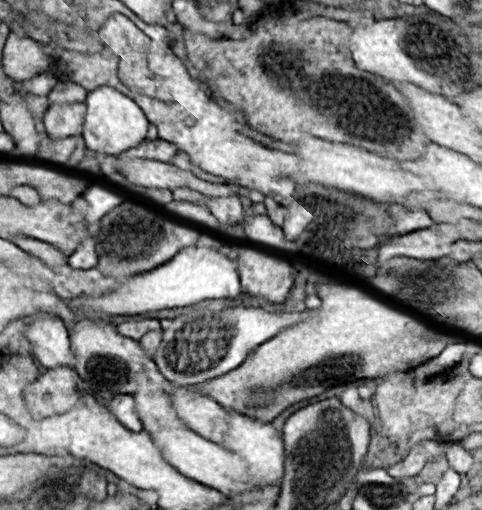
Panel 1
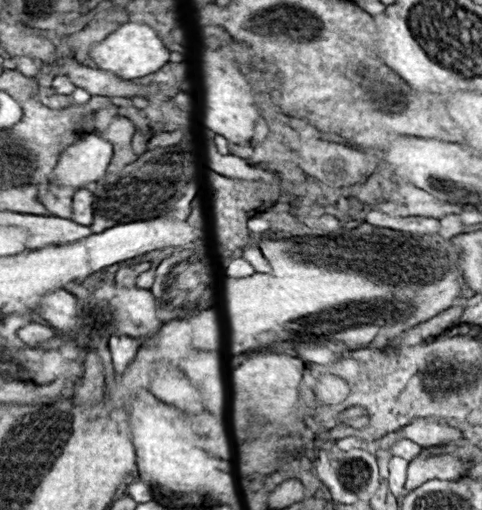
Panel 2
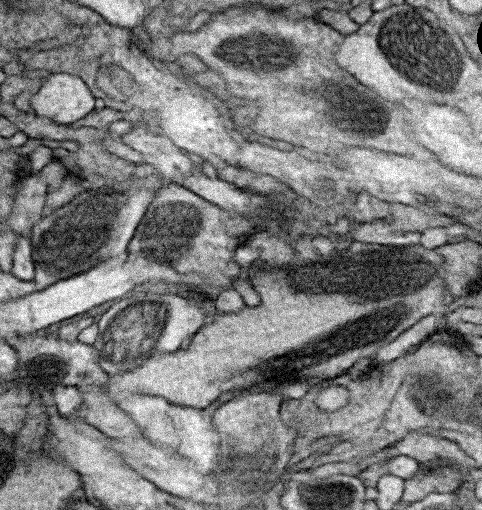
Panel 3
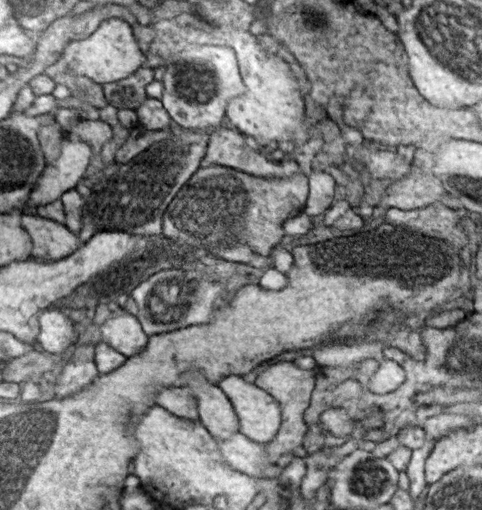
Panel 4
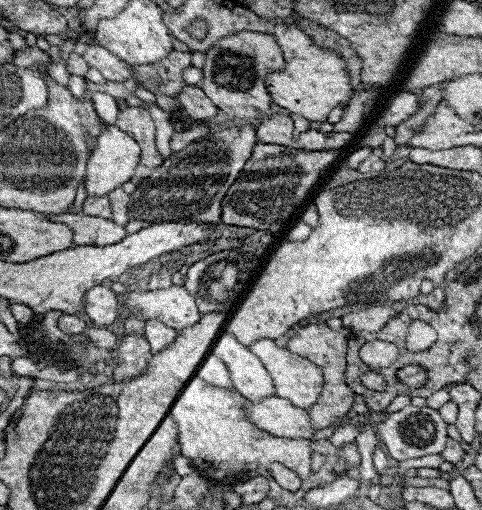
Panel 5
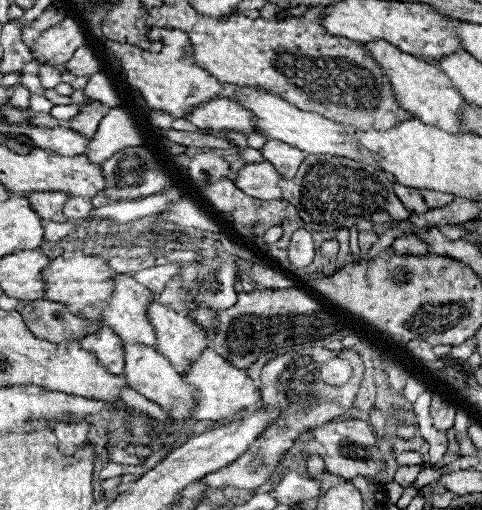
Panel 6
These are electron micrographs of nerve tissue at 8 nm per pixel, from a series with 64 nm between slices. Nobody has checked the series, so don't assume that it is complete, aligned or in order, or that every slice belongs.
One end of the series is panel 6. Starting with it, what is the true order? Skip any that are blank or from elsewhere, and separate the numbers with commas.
6, 1, 3, 2, 5, 4

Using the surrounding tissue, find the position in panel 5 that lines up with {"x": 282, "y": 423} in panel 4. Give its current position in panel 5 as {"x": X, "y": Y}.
{"x": 325, "y": 386}

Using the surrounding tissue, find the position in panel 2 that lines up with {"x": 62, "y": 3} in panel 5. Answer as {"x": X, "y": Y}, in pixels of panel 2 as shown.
{"x": 51, "y": 27}

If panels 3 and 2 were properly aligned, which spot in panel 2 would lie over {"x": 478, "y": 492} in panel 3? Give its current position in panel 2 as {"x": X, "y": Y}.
{"x": 480, "y": 480}

